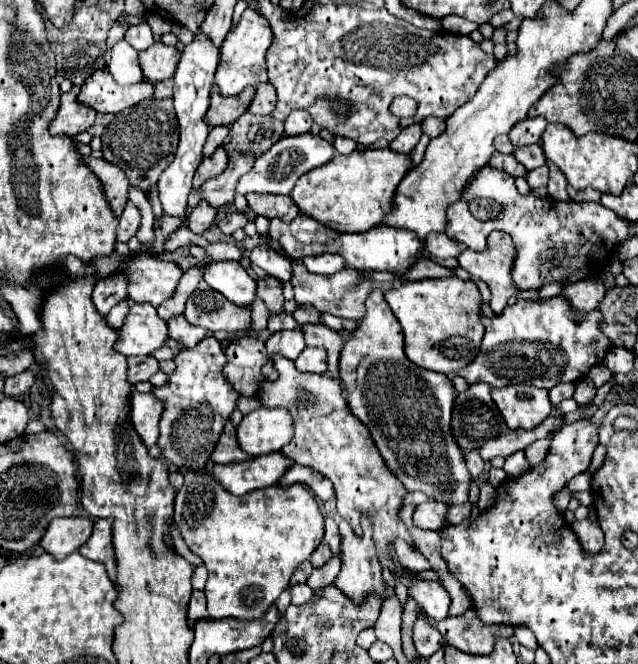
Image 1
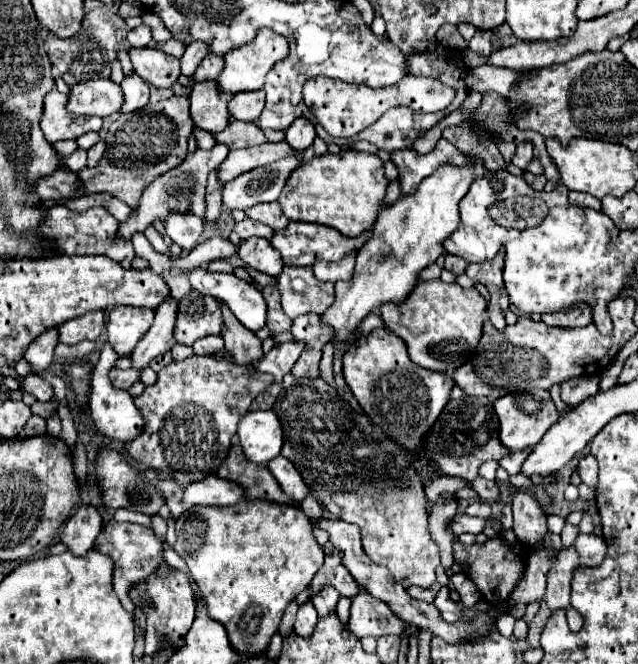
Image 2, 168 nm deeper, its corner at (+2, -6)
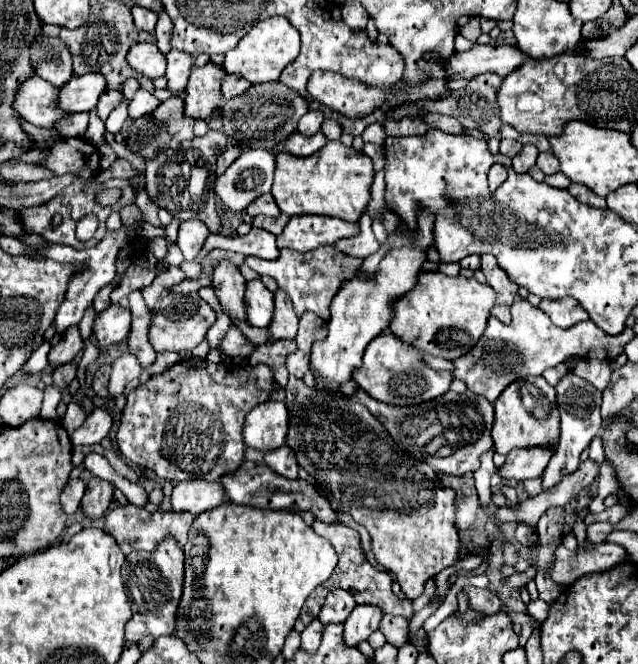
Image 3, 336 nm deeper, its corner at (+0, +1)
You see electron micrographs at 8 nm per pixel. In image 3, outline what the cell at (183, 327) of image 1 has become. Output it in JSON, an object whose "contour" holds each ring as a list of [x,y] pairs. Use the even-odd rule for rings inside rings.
{"contour":[[[231,326],[221,338],[221,352],[227,356],[249,356],[253,352],[253,346],[247,342],[237,326]]]}

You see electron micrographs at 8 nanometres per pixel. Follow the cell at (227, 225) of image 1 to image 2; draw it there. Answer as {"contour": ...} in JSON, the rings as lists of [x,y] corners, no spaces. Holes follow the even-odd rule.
{"contour":[[[243,219],[241,223],[235,225],[235,231],[241,235],[241,239],[249,239],[249,237],[263,237],[263,239],[271,239],[275,235],[273,229],[269,229],[267,225],[261,225],[257,221],[251,219]]]}

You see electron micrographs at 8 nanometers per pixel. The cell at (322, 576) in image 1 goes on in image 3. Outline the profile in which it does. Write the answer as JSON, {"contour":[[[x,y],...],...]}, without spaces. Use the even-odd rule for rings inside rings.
{"contour":[[[335,588],[327,594],[325,598],[325,604],[321,608],[321,614],[319,614],[319,620],[323,624],[331,624],[331,622],[345,622],[347,616],[351,614],[351,610],[355,608],[355,600],[351,598],[351,594],[347,590],[341,590],[341,588]]]}

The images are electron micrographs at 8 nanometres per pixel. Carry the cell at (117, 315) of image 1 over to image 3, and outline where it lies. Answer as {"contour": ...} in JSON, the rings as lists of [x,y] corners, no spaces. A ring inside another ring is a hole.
{"contour":[[[95,408],[87,420],[83,422],[81,428],[77,428],[71,434],[71,440],[75,446],[91,446],[91,444],[101,444],[103,438],[109,436],[109,430],[113,426],[113,412],[107,408]]]}

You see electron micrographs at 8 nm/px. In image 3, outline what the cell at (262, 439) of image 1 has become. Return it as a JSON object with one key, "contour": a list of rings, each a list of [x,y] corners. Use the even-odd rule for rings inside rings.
{"contour":[[[267,400],[247,414],[243,426],[245,444],[261,452],[271,452],[285,444],[287,424],[289,414],[285,404],[277,400]]]}

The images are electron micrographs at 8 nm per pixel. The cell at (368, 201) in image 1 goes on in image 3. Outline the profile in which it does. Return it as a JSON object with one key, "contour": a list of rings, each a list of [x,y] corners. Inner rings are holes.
{"contour":[[[327,142],[319,152],[307,158],[279,154],[271,194],[279,210],[287,216],[321,214],[347,222],[359,222],[371,202],[373,176],[373,160],[367,154],[341,142]]]}

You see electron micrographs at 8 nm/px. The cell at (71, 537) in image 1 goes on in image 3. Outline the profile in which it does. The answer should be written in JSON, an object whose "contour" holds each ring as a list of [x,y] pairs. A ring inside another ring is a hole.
{"contour":[[[93,476],[87,484],[87,490],[85,490],[85,496],[83,496],[83,502],[81,502],[81,510],[87,518],[97,520],[97,518],[107,514],[111,500],[113,500],[111,482]]]}

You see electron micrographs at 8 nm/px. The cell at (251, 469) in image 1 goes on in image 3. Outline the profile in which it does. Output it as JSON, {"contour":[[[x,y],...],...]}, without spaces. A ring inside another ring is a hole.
{"contour":[[[191,480],[191,482],[179,482],[173,488],[171,504],[177,512],[189,512],[189,514],[201,514],[205,510],[211,510],[215,506],[221,506],[227,496],[221,482],[207,482],[207,480]]]}

